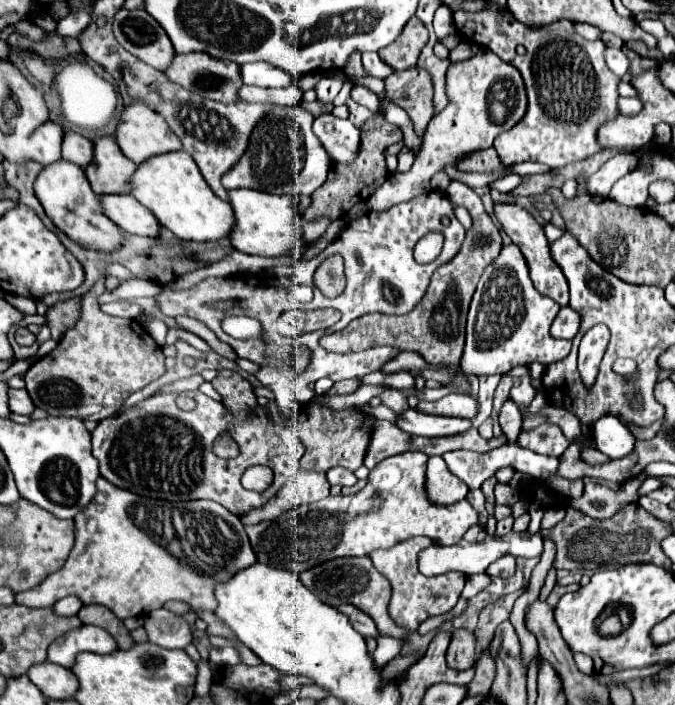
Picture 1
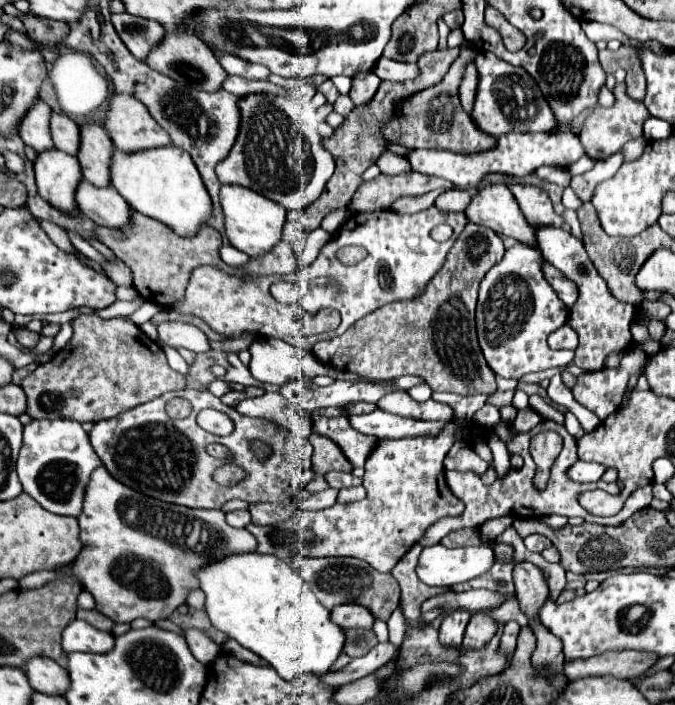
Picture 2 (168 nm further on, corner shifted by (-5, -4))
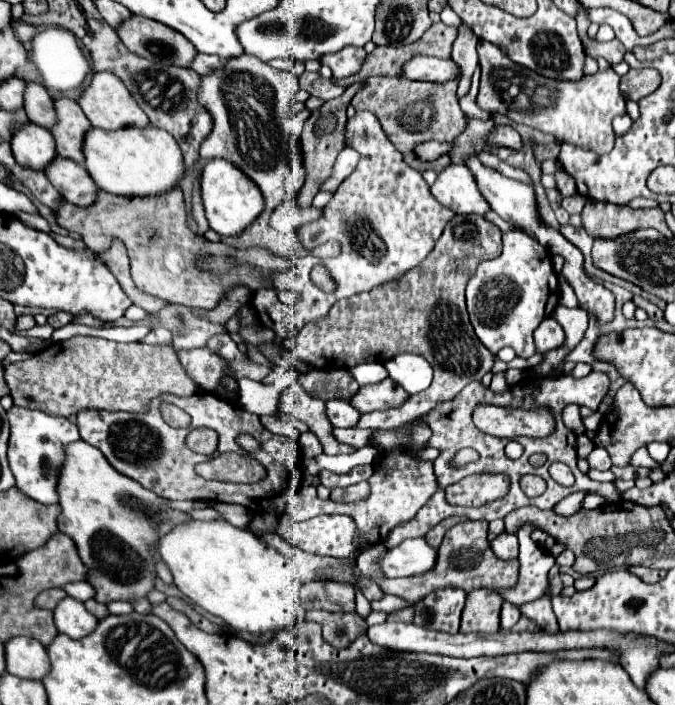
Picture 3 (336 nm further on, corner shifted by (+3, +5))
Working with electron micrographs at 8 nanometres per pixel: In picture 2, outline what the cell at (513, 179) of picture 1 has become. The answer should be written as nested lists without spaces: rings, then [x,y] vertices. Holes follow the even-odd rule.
[[[585,154],[579,160],[569,166],[569,171],[572,177],[574,177],[575,175],[583,174],[591,170],[594,167],[595,163],[595,160],[591,159]]]

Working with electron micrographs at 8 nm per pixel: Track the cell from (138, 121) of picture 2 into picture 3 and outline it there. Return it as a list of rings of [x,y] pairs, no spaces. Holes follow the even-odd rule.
[[[95,72],[91,84],[85,88],[85,92],[77,102],[95,128],[121,130],[127,126],[135,126],[135,128],[149,126],[149,118],[145,118],[145,112],[137,106],[137,102],[133,102],[133,96],[125,88],[125,84],[111,72]]]

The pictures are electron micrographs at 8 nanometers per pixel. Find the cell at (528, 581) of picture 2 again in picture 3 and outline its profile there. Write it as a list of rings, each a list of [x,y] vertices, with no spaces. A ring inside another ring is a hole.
[[[503,532],[501,536],[497,536],[493,542],[491,542],[491,548],[495,552],[497,558],[503,558],[503,560],[515,560],[517,558],[517,536],[515,534],[507,534]]]

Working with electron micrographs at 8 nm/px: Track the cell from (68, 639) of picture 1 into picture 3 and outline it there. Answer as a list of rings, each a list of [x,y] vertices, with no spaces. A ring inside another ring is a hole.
[[[71,596],[61,600],[53,612],[55,612],[57,630],[75,640],[89,636],[99,624],[99,620],[91,612],[85,610],[83,602],[79,602]]]

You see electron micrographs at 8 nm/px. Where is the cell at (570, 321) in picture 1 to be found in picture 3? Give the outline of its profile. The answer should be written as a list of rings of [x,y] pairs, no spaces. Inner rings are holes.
[[[545,318],[535,330],[535,346],[537,352],[541,354],[563,346],[563,342],[565,342],[565,332],[553,318]]]

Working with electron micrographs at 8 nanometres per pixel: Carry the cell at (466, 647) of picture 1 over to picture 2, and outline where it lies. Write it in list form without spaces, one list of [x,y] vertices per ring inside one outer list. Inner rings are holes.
[[[475,613],[467,625],[465,637],[463,637],[463,647],[465,649],[481,649],[491,641],[491,637],[497,633],[497,623],[485,615],[485,613]]]

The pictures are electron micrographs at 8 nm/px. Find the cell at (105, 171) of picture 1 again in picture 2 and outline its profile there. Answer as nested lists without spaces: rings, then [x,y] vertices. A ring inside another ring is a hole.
[[[89,121],[79,129],[81,129],[81,143],[77,151],[77,161],[81,165],[81,173],[89,183],[107,187],[113,143],[101,123]]]

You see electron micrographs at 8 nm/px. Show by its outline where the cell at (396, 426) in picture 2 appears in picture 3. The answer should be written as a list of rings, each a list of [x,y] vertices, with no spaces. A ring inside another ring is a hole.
[[[329,400],[329,402],[325,402],[325,406],[327,406],[327,416],[329,416],[331,424],[337,428],[353,428],[353,426],[357,426],[357,422],[361,418],[361,412],[353,406],[349,406],[349,402]]]

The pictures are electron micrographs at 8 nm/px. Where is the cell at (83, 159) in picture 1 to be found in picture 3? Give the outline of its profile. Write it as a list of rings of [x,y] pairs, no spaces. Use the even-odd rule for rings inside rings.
[[[33,82],[27,84],[27,90],[25,90],[25,112],[27,112],[27,116],[29,116],[29,120],[33,124],[51,130],[55,126],[55,120],[57,120],[53,106],[55,106],[55,102],[51,100],[49,92],[45,90],[45,86],[33,84]]]

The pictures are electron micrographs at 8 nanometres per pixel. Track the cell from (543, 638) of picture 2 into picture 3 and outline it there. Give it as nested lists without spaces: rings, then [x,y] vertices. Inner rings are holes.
[[[549,596],[539,598],[539,600],[533,600],[533,602],[527,602],[519,610],[521,610],[523,616],[527,616],[529,620],[533,620],[541,630],[559,630],[557,620],[555,620],[555,614],[551,610]]]

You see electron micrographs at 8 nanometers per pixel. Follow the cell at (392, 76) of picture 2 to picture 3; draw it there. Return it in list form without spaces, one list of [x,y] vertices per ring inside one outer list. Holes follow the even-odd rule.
[[[413,56],[403,64],[401,76],[407,80],[447,82],[455,78],[457,66],[453,60],[439,60],[433,56]]]

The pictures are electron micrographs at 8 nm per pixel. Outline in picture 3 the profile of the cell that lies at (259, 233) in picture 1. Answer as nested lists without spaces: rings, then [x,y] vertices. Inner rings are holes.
[[[215,158],[205,164],[201,176],[201,198],[211,230],[221,236],[237,236],[245,232],[265,208],[265,200],[257,184],[223,158]]]

